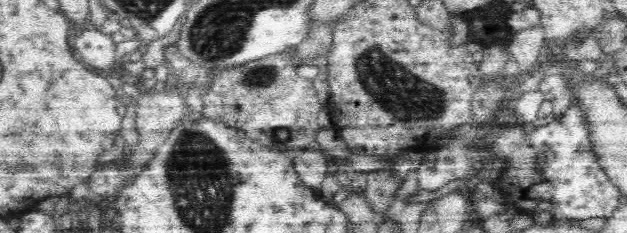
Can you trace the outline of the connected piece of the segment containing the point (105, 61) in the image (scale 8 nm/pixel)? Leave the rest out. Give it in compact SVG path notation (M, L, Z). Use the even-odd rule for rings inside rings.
M89 25L81 27L74 39L74 49L82 61L92 68L109 68L117 60L116 45L111 34Z

